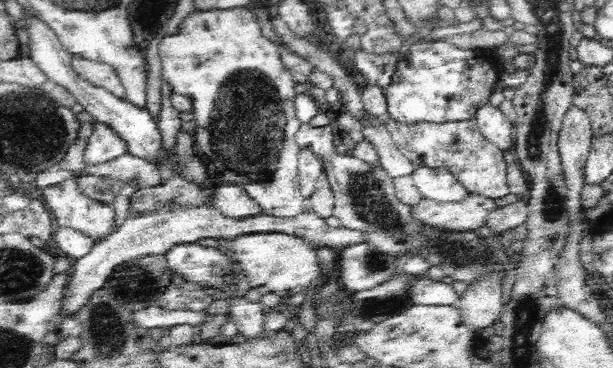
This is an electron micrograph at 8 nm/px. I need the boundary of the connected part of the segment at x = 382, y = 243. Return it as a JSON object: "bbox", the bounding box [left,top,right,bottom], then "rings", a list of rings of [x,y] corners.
{"bbox":[296,124,512,288],"rings":[[[304,124],[296,134],[296,141],[303,150],[309,150],[322,158],[324,173],[328,176],[334,198],[332,216],[336,216],[342,222],[342,227],[360,232],[366,245],[370,245],[386,257],[424,257],[430,267],[438,266],[444,271],[445,276],[450,276],[454,281],[458,280],[462,285],[466,284],[467,288],[493,273],[504,275],[503,283],[508,286],[512,266],[501,264],[490,248],[483,243],[477,231],[450,231],[422,223],[420,217],[414,217],[414,207],[398,199],[393,178],[387,175],[381,165],[373,168],[357,160],[351,153],[335,147],[332,141],[335,135],[334,124],[322,127]]]}

